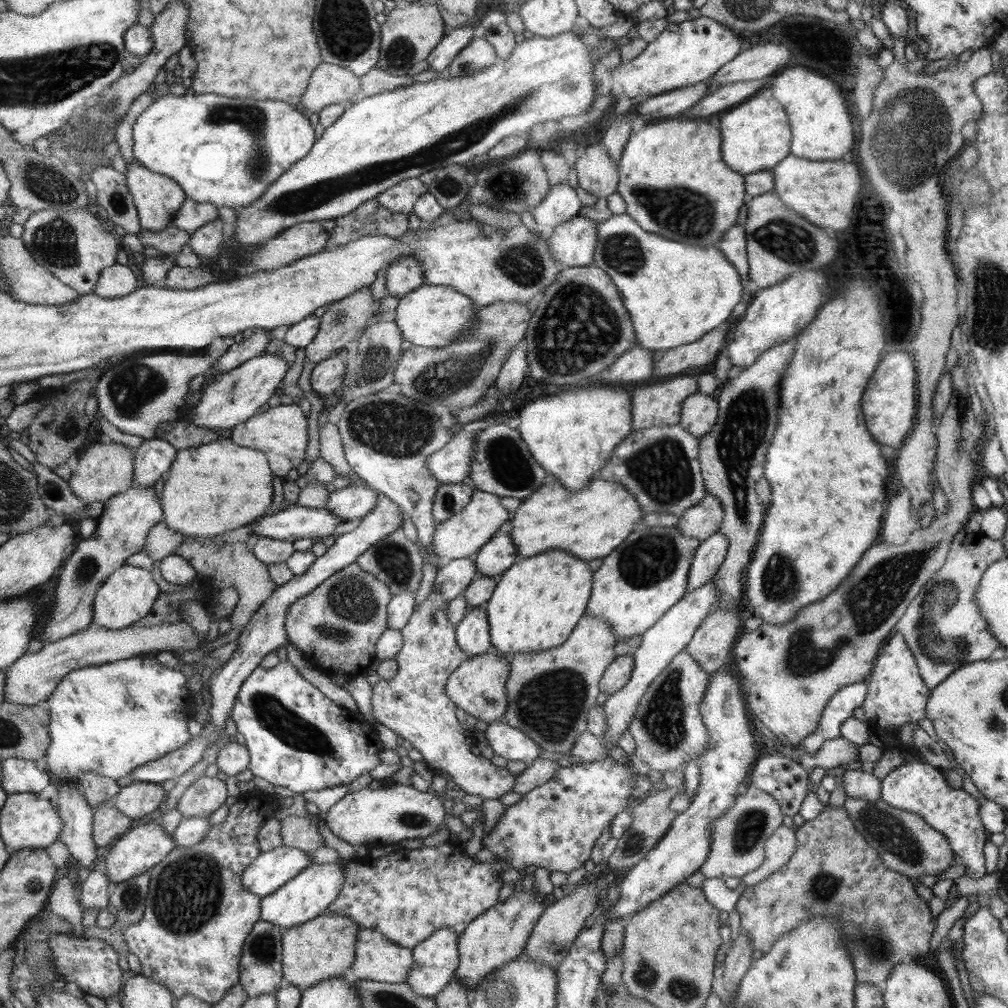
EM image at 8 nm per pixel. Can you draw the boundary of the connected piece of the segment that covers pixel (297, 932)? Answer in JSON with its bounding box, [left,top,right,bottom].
[282,911,360,990]

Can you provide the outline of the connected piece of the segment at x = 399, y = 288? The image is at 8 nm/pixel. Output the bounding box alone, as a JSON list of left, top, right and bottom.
[384,257,424,299]

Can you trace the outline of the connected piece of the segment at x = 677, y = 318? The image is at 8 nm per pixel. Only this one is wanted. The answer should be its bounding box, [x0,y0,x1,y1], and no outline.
[593,214,742,353]

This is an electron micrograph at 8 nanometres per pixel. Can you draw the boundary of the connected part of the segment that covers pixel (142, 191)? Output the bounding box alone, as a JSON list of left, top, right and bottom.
[125,158,187,230]

